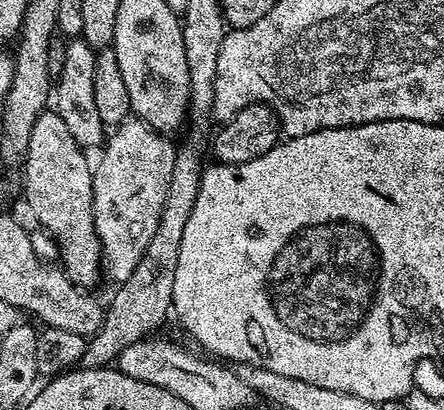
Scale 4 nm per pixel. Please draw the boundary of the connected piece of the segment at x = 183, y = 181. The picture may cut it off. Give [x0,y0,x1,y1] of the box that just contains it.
[79,147,204,369]

